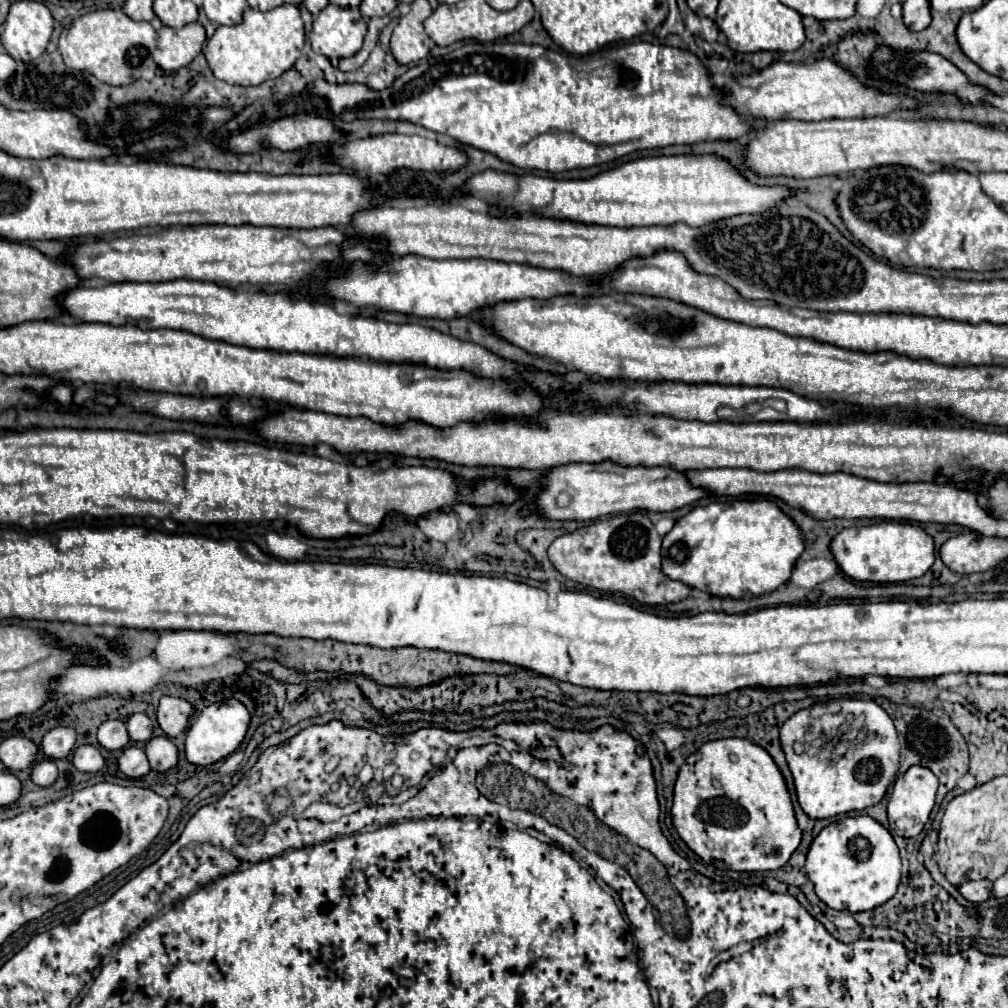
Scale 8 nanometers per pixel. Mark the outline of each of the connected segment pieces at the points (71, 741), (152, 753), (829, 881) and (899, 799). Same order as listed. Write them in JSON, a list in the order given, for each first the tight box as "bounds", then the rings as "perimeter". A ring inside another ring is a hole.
[{"bounds":[42,726,76,758],"perimeter":[[[56,726],[46,732],[42,740],[42,750],[48,758],[66,758],[76,744],[76,732],[74,728]]]},{"bounds":[146,736,178,772],"perimeter":[[[160,736],[160,738],[152,738],[146,744],[146,756],[150,760],[152,770],[166,772],[166,770],[174,768],[178,762],[178,748],[174,746],[174,742],[168,736]]]},{"bounds":[806,816,902,914],"perimeter":[[[848,816],[824,826],[820,834],[812,840],[806,856],[806,874],[814,884],[814,892],[818,894],[818,898],[834,910],[848,910],[852,914],[862,910],[874,910],[876,906],[890,900],[900,884],[900,868],[902,862],[892,834],[870,816]]]},{"bounds":[888,766,938,838],"perimeter":[[[912,766],[906,774],[896,778],[896,784],[892,788],[890,800],[888,800],[888,822],[890,828],[902,836],[902,838],[912,838],[918,836],[924,828],[924,824],[930,818],[930,812],[934,808],[934,798],[938,790],[938,778],[930,768],[924,766]]]}]

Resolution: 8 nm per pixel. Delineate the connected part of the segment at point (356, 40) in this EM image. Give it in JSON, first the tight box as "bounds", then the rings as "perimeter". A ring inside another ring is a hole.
{"bounds":[310,4,366,58],"perimeter":[[[328,4],[314,20],[310,44],[316,54],[324,54],[328,58],[348,58],[362,48],[364,36],[366,20],[358,8]]]}

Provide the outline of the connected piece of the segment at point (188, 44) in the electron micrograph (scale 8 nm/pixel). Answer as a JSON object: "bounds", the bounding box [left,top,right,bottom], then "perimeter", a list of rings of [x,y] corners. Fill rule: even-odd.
{"bounds":[156,22,206,72],"perimeter":[[[200,22],[186,24],[182,28],[162,26],[158,30],[156,46],[156,64],[166,72],[176,72],[178,68],[188,66],[200,52],[206,40],[204,26]]]}

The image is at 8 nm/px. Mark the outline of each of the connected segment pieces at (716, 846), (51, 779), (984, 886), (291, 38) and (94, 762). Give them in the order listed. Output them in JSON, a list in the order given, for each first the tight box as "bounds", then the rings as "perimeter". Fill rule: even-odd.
[{"bounds":[672,738,802,872],"perimeter":[[[746,738],[712,740],[686,758],[674,786],[672,824],[688,848],[694,850],[704,862],[738,872],[778,870],[790,860],[802,838],[782,772],[764,748]]]},{"bounds":[32,760,58,786],"perimeter":[[[42,760],[38,764],[34,764],[32,768],[32,780],[38,786],[52,786],[58,778],[58,770],[56,764],[52,760]]]},{"bounds":[958,880,992,902],"perimeter":[[[976,880],[976,882],[964,882],[962,886],[958,886],[960,894],[968,900],[968,902],[986,902],[990,898],[990,890],[992,890],[992,882],[990,880]]]},{"bounds":[204,4,305,86],"perimeter":[[[282,4],[268,12],[248,8],[242,24],[216,28],[214,36],[206,42],[204,54],[218,80],[240,86],[258,86],[292,68],[304,48],[305,40],[304,22],[294,4]]]},{"bounds":[72,744,104,772],"perimeter":[[[84,744],[72,752],[72,764],[80,772],[98,772],[104,766],[104,758],[96,746]]]}]

